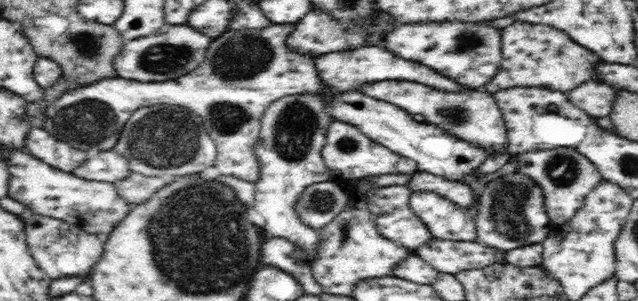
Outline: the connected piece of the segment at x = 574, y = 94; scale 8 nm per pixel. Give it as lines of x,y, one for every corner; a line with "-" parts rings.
587,81
567,93
570,101
594,119
609,116
616,97
616,89
607,83

